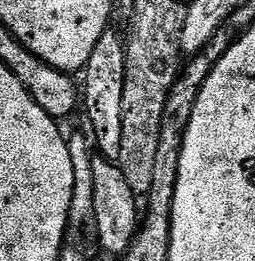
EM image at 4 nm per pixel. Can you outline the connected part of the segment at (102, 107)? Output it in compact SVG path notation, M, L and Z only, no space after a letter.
M113 29L103 32L93 47L89 63L83 70L84 81L81 81L81 107L85 109L87 121L91 127L98 154L107 161L116 162L120 154L120 142L123 125L121 125L121 108L123 85L126 75L126 44Z

